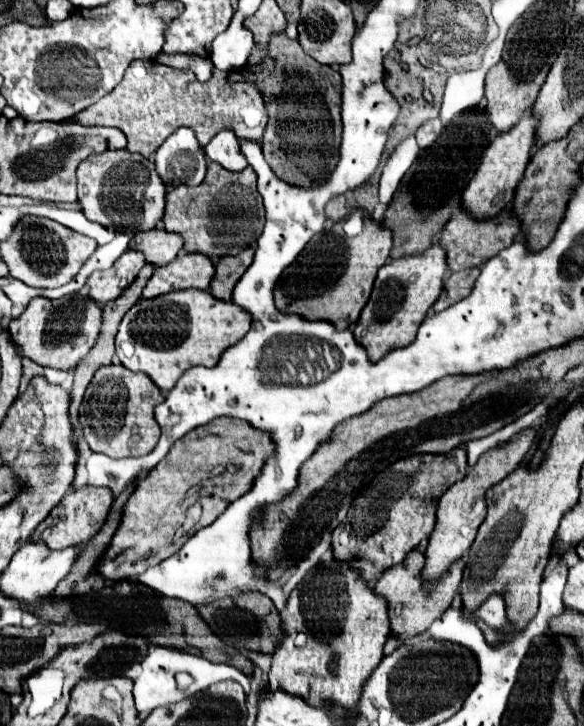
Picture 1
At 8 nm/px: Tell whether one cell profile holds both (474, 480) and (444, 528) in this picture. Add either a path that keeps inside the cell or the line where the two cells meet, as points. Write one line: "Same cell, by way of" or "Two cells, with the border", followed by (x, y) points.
Same cell, by way of (460, 497)

